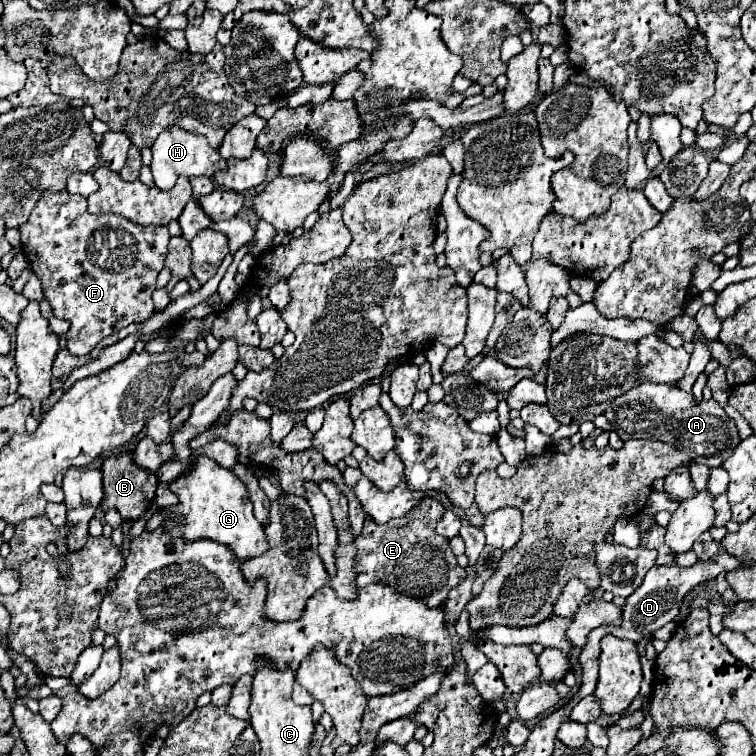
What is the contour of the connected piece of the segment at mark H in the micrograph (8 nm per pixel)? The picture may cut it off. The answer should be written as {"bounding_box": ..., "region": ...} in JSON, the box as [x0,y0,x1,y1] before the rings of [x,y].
{"bounding_box":[152,125,226,191],"region":[[[176,125],[164,129],[152,145],[152,175],[154,175],[156,187],[162,191],[172,189],[180,175],[184,175],[184,177],[212,177],[216,171],[220,171],[224,167],[226,167],[226,161],[220,157],[218,149],[210,147],[210,143],[204,135],[184,131]]]}

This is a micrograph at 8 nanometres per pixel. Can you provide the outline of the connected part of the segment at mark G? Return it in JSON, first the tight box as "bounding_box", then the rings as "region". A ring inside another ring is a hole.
{"bounding_box":[162,459,268,561],"region":[[[198,459],[192,471],[184,471],[172,483],[180,503],[164,509],[162,527],[172,537],[184,539],[212,539],[230,547],[236,559],[246,561],[262,555],[268,549],[264,527],[252,513],[252,501],[246,497],[246,485],[230,469],[220,467],[214,459]]]}

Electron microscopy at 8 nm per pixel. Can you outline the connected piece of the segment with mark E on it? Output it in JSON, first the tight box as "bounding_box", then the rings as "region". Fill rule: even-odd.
{"bounding_box":[354,497,466,607],"region":[[[428,497],[420,507],[416,507],[416,511],[384,525],[376,525],[366,517],[364,529],[354,541],[358,547],[356,571],[380,577],[382,583],[390,585],[400,595],[426,599],[430,607],[440,607],[446,601],[448,591],[466,577],[466,571],[456,565],[448,539],[440,539],[434,533],[434,525],[440,521],[440,515],[444,515],[444,507],[436,499]]]}

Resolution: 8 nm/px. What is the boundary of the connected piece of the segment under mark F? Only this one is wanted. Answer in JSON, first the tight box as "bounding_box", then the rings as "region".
{"bounding_box":[20,191,170,355],"region":[[[46,191],[36,203],[30,219],[20,227],[20,235],[26,259],[40,277],[44,297],[50,301],[54,315],[70,323],[68,351],[72,355],[88,355],[104,337],[130,323],[142,323],[154,313],[152,293],[156,289],[156,277],[162,271],[166,259],[166,247],[170,239],[168,227],[140,227],[114,213],[92,215],[88,213],[86,199],[82,195]]]}

